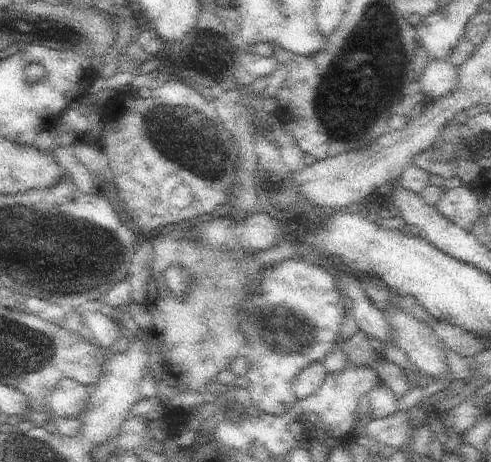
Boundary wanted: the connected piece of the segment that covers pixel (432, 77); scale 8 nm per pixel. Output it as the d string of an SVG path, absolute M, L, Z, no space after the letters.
M432 61L428 64L425 71L422 73L422 76L419 78L417 90L424 94L424 99L426 101L439 99L455 90L458 79L458 69L450 61Z

